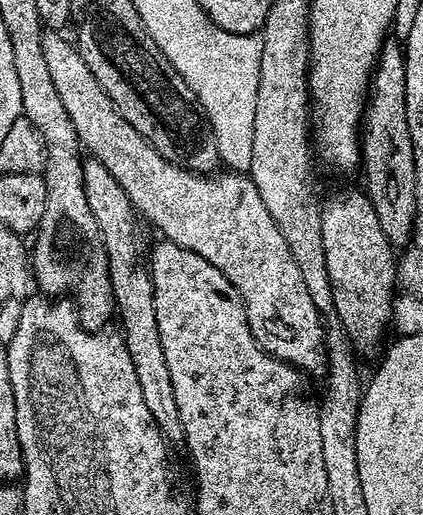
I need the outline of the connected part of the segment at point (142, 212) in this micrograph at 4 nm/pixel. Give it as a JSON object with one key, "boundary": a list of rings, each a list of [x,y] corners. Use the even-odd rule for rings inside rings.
{"boundary":[[[46,29],[41,35],[41,51],[43,61],[51,72],[51,81],[55,83],[55,92],[59,92],[59,100],[63,100],[63,106],[67,108],[67,114],[71,120],[77,138],[82,147],[92,157],[98,158],[119,180],[119,188],[127,192],[134,211],[142,219],[145,218],[161,233],[160,237],[167,242],[179,244],[187,252],[195,252],[195,256],[203,256],[207,264],[215,264],[223,276],[239,292],[243,300],[243,308],[247,312],[247,324],[251,324],[251,336],[272,358],[278,358],[280,362],[291,364],[295,369],[306,375],[324,375],[328,366],[327,352],[325,351],[325,327],[321,321],[321,313],[311,304],[311,295],[307,293],[307,287],[303,285],[303,276],[295,265],[295,256],[291,256],[291,248],[287,248],[287,240],[283,240],[283,232],[275,228],[275,220],[271,220],[271,212],[259,196],[259,188],[241,172],[225,172],[222,178],[208,174],[192,174],[181,166],[176,166],[165,161],[155,148],[115,108],[115,104],[99,88],[99,80],[91,73],[91,68],[83,64],[83,56],[79,56],[76,45],[65,39],[64,33]]]}

